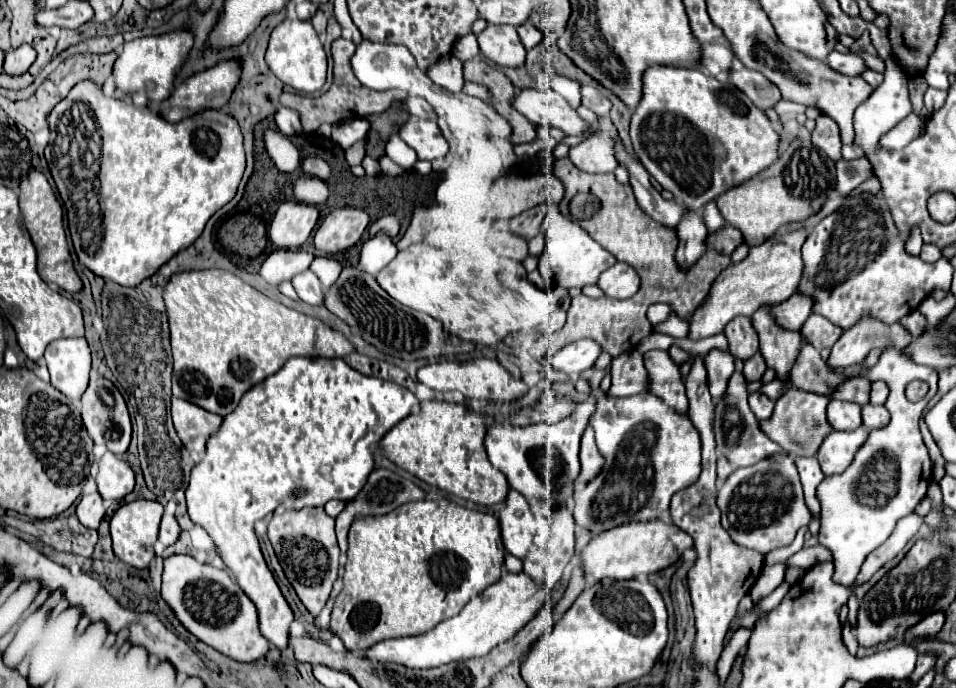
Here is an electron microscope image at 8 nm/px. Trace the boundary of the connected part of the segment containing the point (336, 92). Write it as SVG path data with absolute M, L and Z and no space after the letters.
M338 37L332 43L332 59L334 59L334 85L328 89L328 93L320 97L304 97L300 93L284 93L280 97L280 103L284 107L296 109L302 115L302 129L304 133L314 133L322 123L336 123L348 117L368 117L374 113L384 113L394 101L404 101L408 93L404 91L372 91L364 87L350 69L350 53L354 53L354 43L350 39Z

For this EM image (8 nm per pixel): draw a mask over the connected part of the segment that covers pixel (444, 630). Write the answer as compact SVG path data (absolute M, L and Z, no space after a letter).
M504 573L500 581L490 585L478 599L470 601L458 617L444 619L428 633L416 637L384 639L374 647L362 651L362 657L376 663L400 663L412 669L432 669L460 659L474 659L486 655L498 643L512 639L548 601L548 591L542 591L526 573Z

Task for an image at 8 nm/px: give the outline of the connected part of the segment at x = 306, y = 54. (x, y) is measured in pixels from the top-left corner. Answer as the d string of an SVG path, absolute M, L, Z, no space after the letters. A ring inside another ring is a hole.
M284 19L270 35L268 51L266 51L266 63L270 71L286 85L294 87L296 91L314 93L318 91L326 81L326 53L324 47L312 27L310 21L288 21Z

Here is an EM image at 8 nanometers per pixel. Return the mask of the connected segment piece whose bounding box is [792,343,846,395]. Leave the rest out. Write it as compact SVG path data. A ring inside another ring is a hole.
M810 343L802 345L802 351L792 365L792 383L796 387L818 395L830 395L832 389L842 381L846 381L846 377L828 373L826 363L820 359L820 353Z

